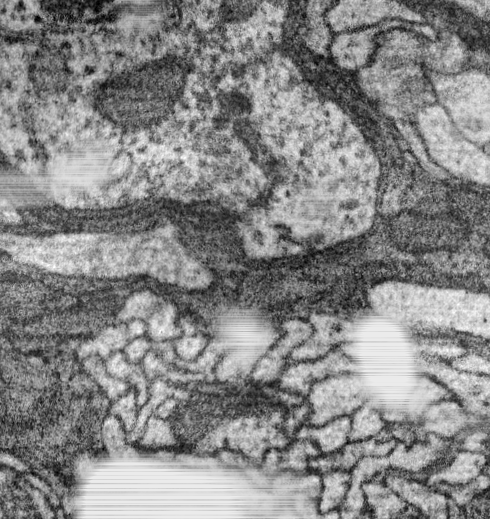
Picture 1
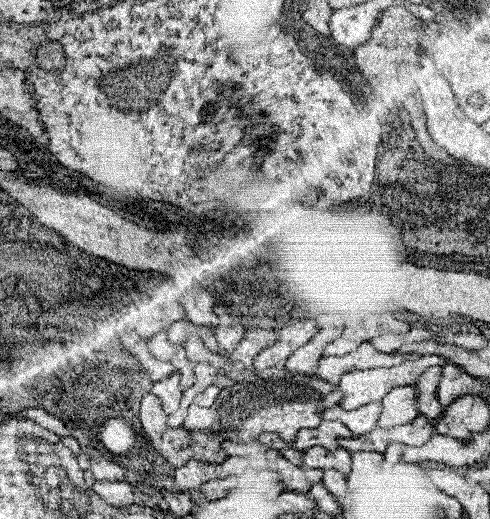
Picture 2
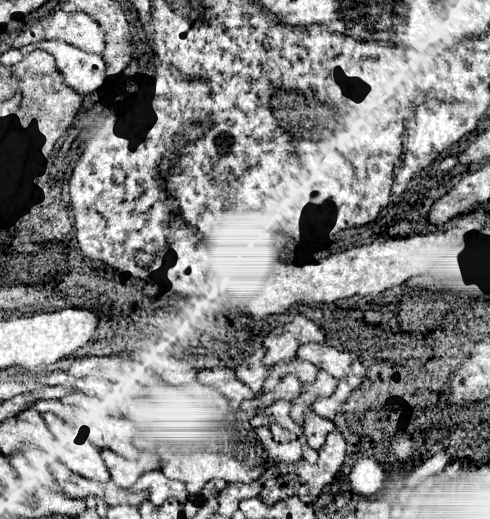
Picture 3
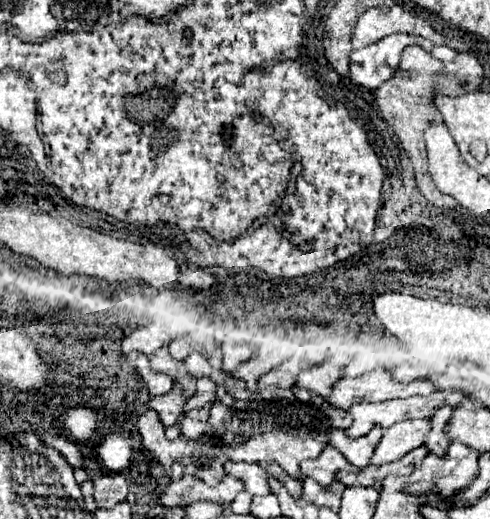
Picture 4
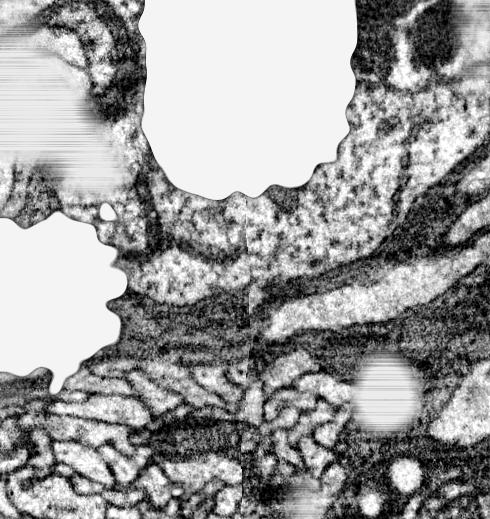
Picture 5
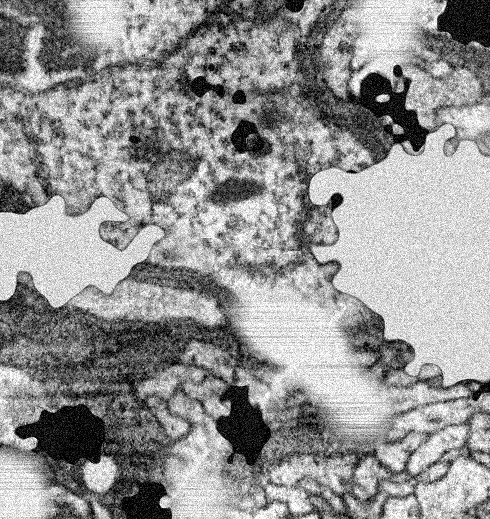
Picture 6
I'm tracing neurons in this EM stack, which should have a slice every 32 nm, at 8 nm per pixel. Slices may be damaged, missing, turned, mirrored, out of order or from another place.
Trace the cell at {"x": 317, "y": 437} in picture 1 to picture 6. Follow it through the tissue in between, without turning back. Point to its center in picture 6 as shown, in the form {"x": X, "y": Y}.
{"x": 395, "y": 455}

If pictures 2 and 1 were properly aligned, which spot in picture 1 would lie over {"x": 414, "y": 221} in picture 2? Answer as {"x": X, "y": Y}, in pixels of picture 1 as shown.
{"x": 426, "y": 245}

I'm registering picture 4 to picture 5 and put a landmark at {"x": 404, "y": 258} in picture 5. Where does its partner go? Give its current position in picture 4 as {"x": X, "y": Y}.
{"x": 39, "y": 207}

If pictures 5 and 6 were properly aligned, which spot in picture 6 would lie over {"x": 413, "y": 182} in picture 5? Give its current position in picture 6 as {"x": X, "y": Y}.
{"x": 33, "y": 182}

